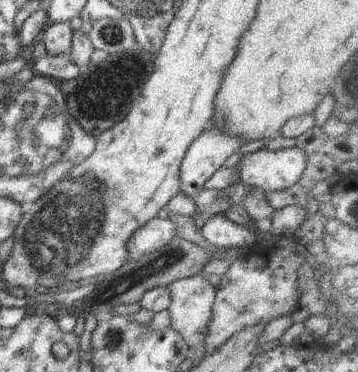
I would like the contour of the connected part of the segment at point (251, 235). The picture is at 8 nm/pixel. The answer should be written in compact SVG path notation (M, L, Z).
M225 215L213 216L199 224L203 237L221 247L251 246L258 236L251 229L229 220Z

